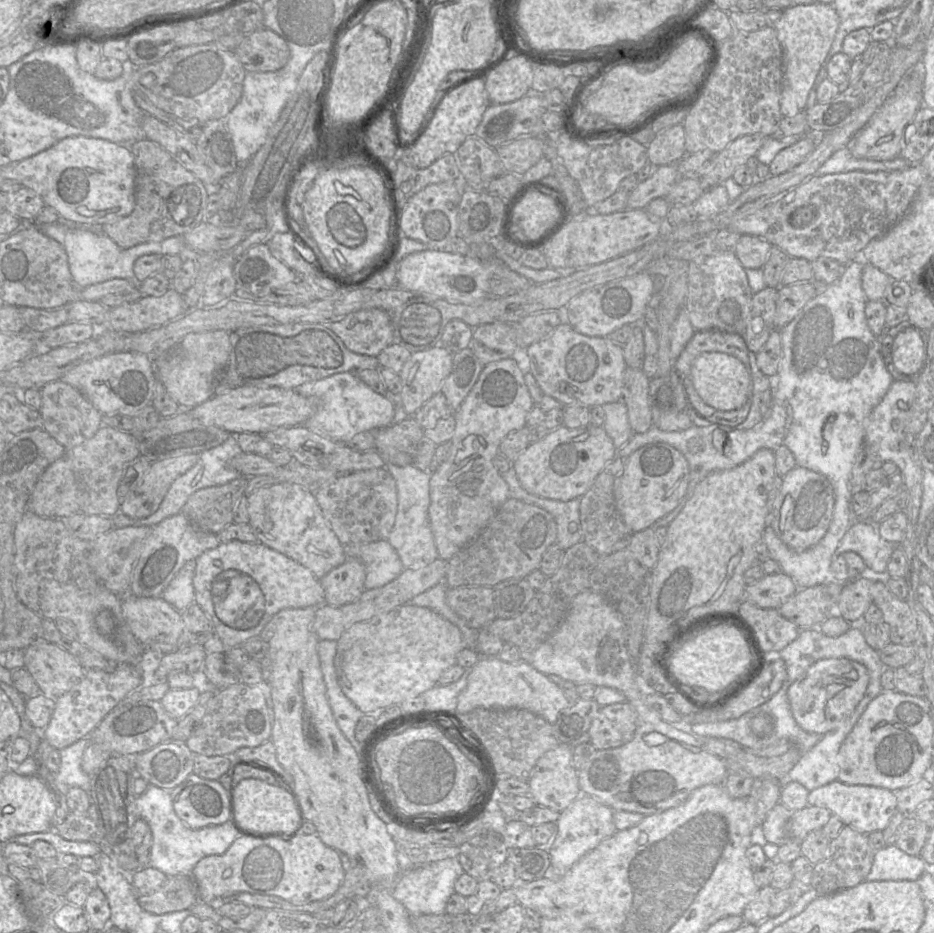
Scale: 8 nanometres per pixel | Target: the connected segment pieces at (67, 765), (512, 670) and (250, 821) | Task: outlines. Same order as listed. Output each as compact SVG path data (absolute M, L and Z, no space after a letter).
M89 737L82 738L59 751L61 765L55 774L56 786L64 788L80 787L90 797L91 775L86 774L81 767L83 753L89 743Z
M480 657L471 668L466 687L458 696L458 714L475 708L518 708L525 709L554 724L559 714L571 706L561 688L525 661L505 662L499 657Z
M260 778L243 779L232 789L230 810L241 829L257 834L291 831L298 822L297 811L290 795Z

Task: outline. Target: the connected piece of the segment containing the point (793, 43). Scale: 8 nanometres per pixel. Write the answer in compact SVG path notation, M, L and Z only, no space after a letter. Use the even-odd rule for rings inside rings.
M832 4L790 6L774 24L783 54L783 78L780 111L790 117L806 110L809 92L831 48L840 24Z

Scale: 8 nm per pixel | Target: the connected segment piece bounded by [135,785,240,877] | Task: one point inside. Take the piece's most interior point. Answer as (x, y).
(176, 848)

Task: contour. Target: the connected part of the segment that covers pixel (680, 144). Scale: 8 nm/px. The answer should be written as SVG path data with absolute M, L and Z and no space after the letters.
M682 124L658 133L648 144L648 161L657 166L677 163L686 154L685 130Z

